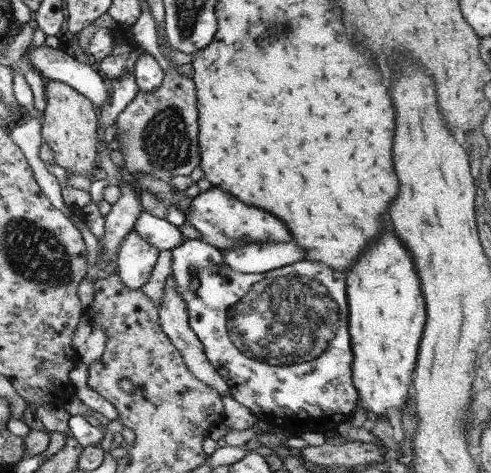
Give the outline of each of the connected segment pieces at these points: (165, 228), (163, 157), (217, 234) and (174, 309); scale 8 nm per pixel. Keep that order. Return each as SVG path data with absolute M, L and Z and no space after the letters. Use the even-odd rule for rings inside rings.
M144 210L137 218L134 230L160 252L173 251L186 241L177 226L166 219L154 217Z
M175 51L164 56L172 58L175 66L163 78L162 86L151 93L138 91L134 100L118 115L115 121L117 128L110 133L110 137L113 140L118 140L115 144L120 144L120 152L123 154L125 168L130 174L146 173L168 182L174 176L190 175L192 170L200 164L201 156L199 151L199 112L195 84L191 78L182 77L176 72L178 66L191 63L193 55Z
M211 187L192 198L191 209L186 213L186 218L202 234L202 241L214 245L223 254L226 249L240 243L290 242L293 238L280 218L274 218L274 214L262 208L254 208L218 187Z
M168 278L164 287L164 292L159 302L159 323L162 330L166 333L166 336L174 343L174 346L179 348L186 366L190 369L190 372L202 382L205 382L208 386L215 388L217 393L221 394L221 397L229 394L229 386L226 381L220 376L220 373L214 368L213 364L210 364L208 357L206 356L203 344L199 341L196 333L190 328L189 314L187 311L186 301L183 301L183 296L177 291L175 285L175 278Z

